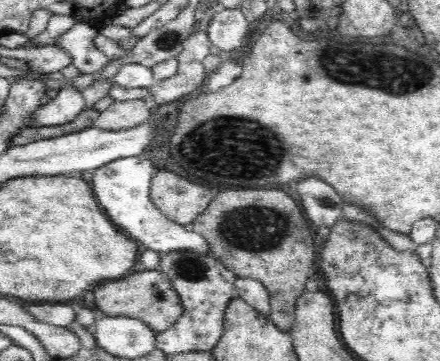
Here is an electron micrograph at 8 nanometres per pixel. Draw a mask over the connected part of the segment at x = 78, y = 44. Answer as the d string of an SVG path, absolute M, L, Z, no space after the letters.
M75 23L63 36L57 38L58 44L71 57L71 63L81 74L89 74L101 69L107 57L95 45L99 29L89 24Z

